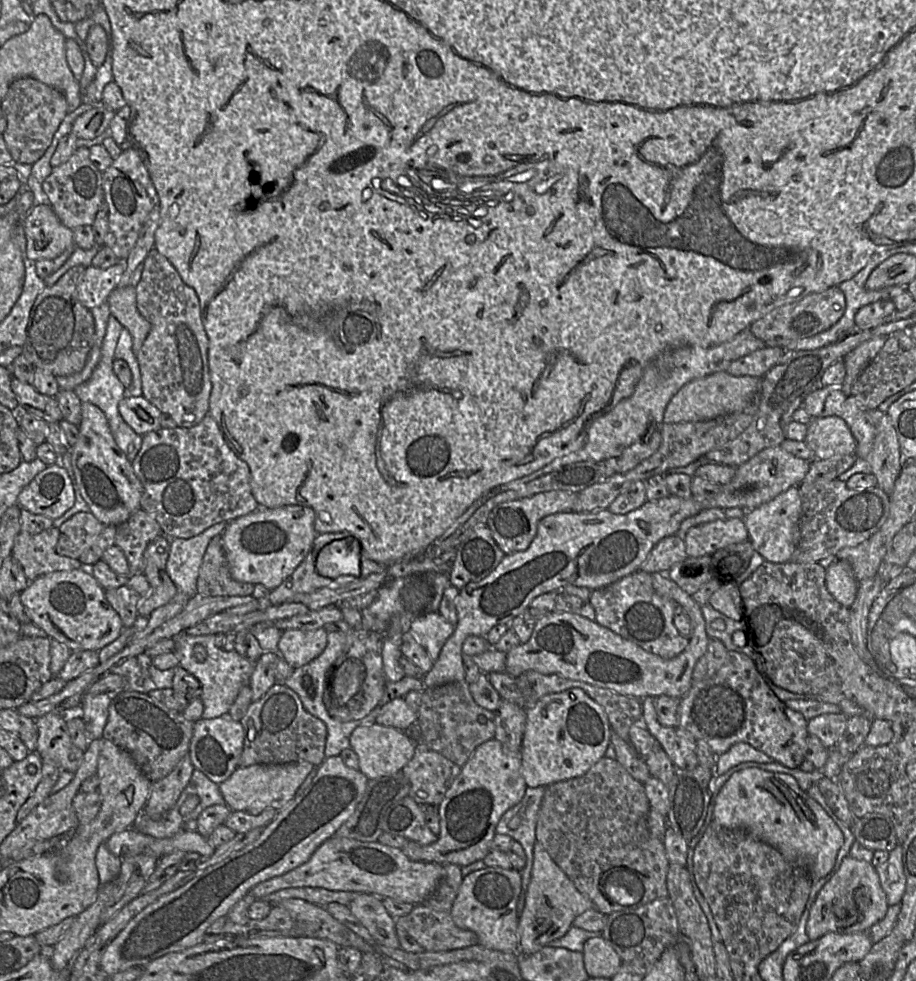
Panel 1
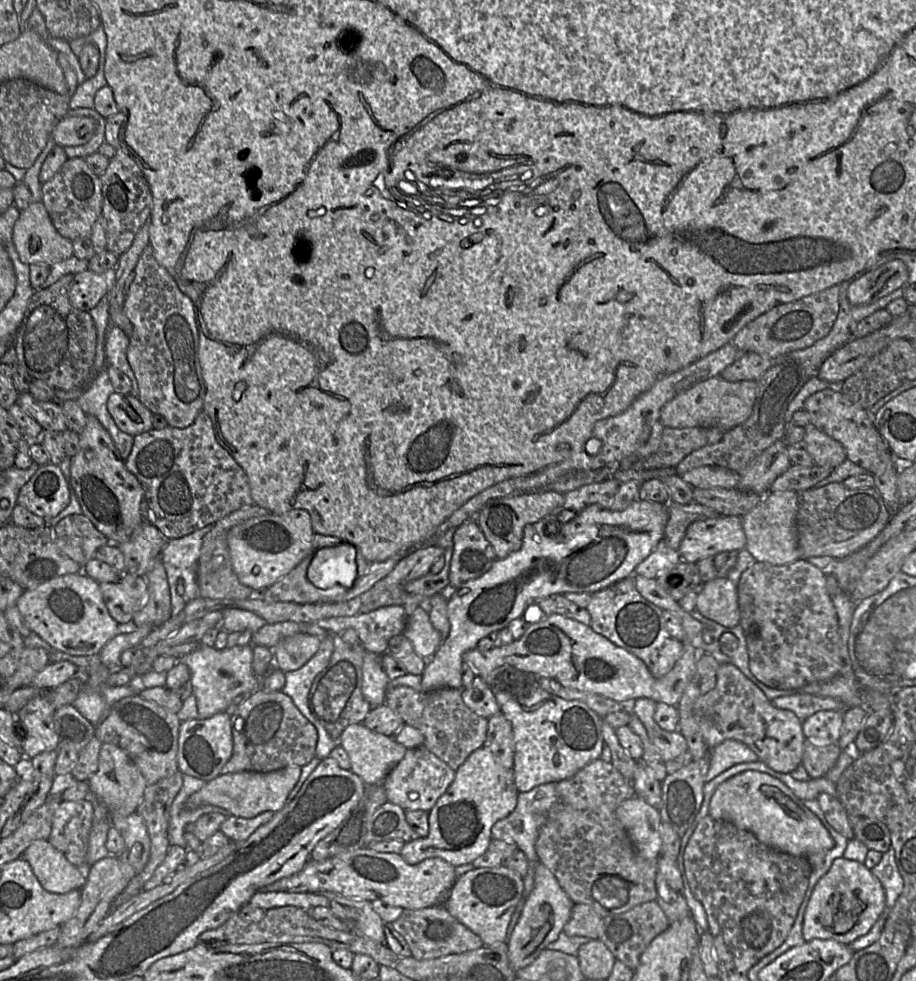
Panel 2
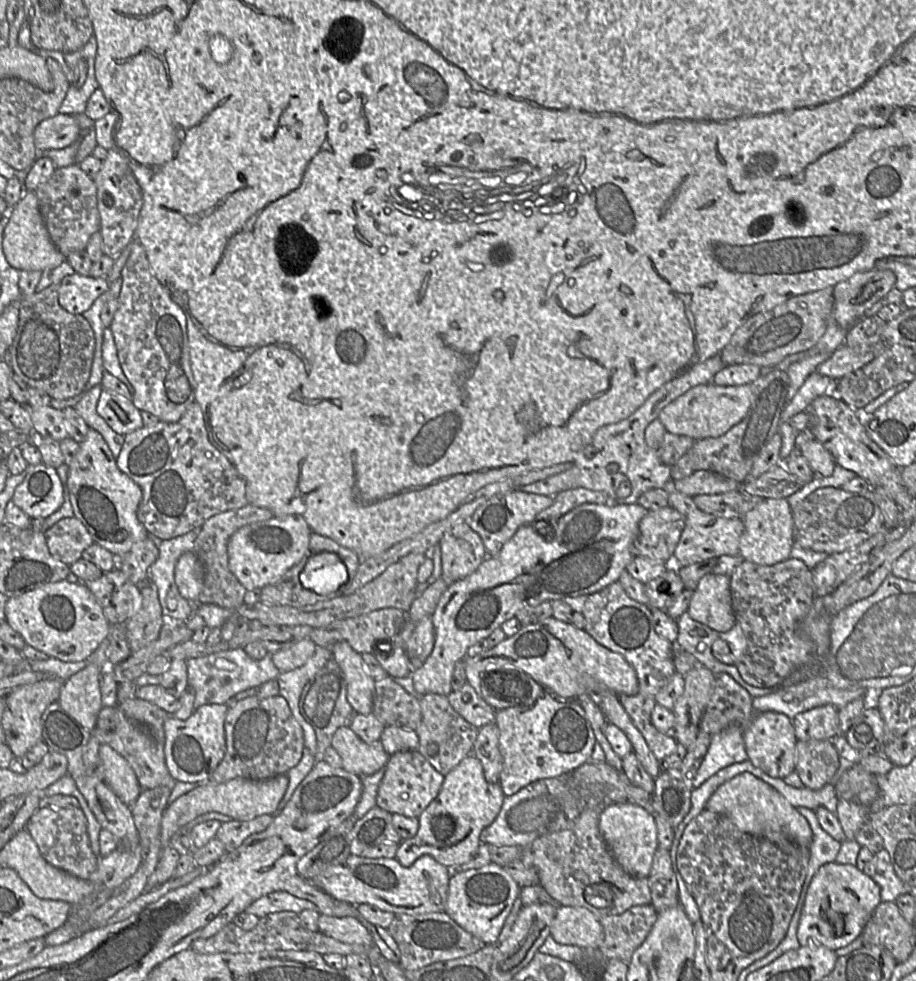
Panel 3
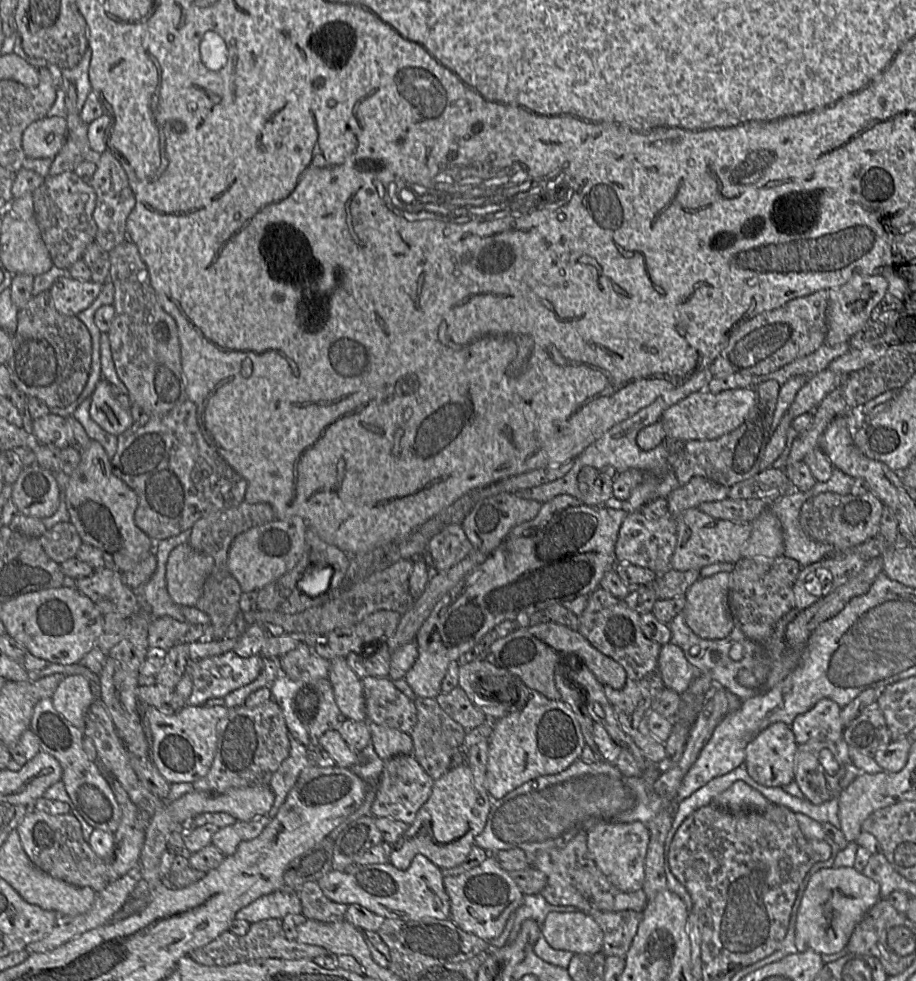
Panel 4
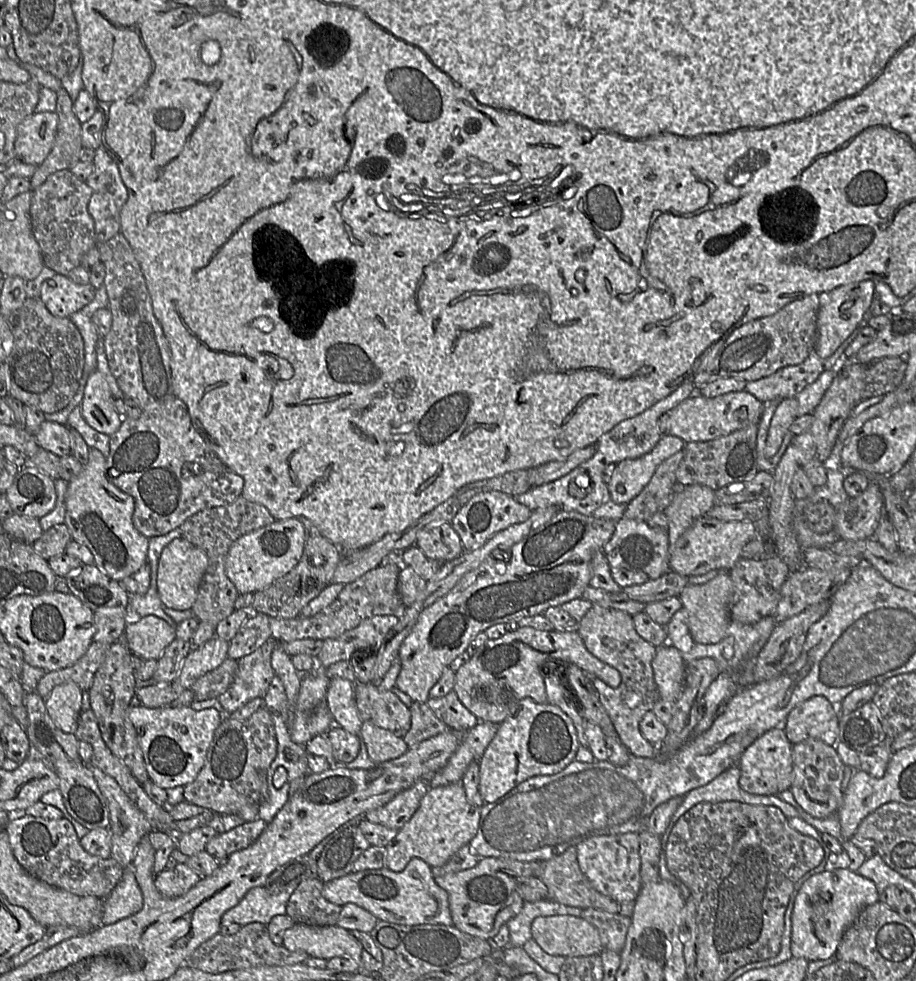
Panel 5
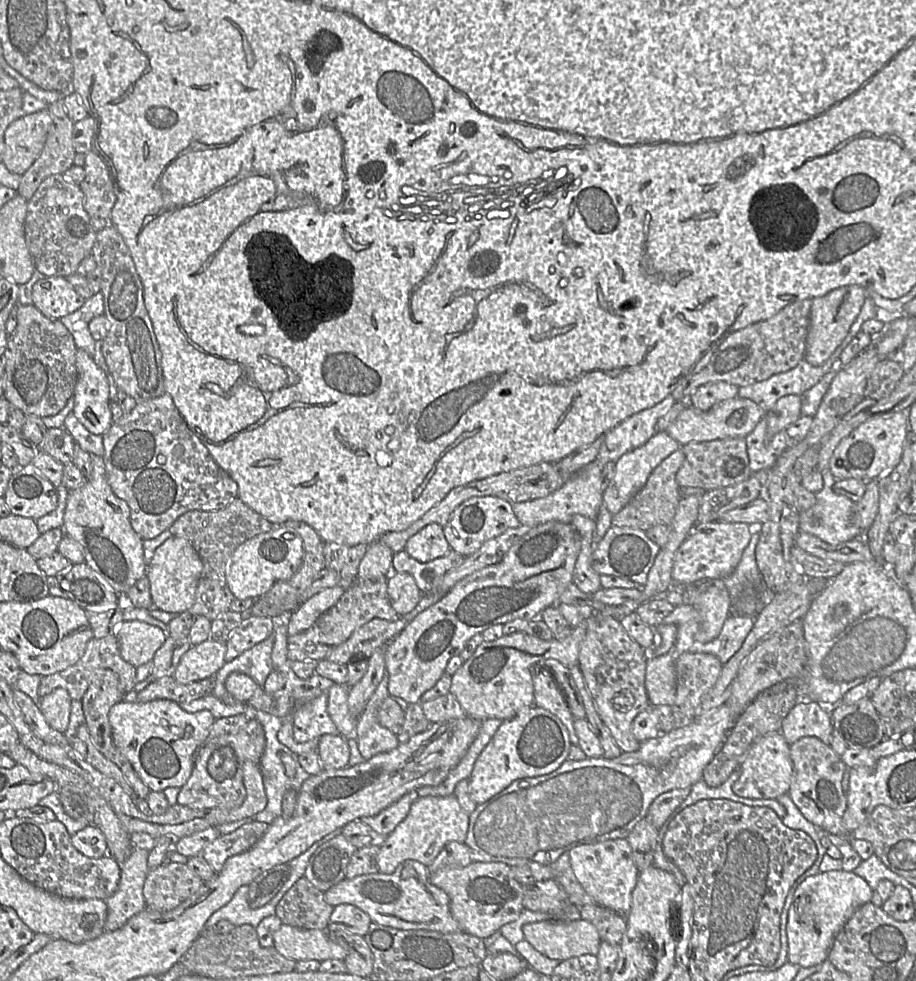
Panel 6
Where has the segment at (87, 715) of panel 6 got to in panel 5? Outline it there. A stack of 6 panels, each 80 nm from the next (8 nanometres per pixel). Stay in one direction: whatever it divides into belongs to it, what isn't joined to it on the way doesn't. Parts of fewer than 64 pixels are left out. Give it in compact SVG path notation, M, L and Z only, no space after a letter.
M122 638L110 645L106 658L96 671L88 690L90 709L95 714L101 736L111 750L131 771L140 784L149 780L137 731L129 719L128 709L136 694L135 672L132 666L134 655Z

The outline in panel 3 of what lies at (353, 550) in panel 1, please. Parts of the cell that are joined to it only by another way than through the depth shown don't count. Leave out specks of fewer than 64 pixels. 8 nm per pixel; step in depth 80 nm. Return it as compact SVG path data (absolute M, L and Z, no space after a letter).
M331 552L312 554L300 573L302 585L318 594L338 591L348 582L348 571L340 557Z

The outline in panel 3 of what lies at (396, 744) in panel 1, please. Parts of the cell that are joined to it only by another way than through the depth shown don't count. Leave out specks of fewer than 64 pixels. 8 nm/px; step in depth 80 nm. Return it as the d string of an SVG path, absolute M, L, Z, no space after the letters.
M349 726L336 730L331 747L341 756L342 768L358 776L374 774L386 766L391 756L380 741L366 743Z

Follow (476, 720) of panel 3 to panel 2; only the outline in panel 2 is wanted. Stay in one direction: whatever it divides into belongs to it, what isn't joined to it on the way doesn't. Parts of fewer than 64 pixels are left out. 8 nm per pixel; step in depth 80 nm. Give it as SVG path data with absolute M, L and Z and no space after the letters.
M479 676L474 678L469 687L462 689L461 696L466 706L478 716L489 719L500 712L491 687Z

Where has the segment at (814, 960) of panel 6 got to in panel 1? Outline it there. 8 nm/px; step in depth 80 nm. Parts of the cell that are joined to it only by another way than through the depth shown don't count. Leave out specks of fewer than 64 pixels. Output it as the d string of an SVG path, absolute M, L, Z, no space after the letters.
M849 856L842 860L838 871L821 888L810 909L806 933L810 941L827 933L854 934L868 932L884 918L888 910L887 896L871 862Z

